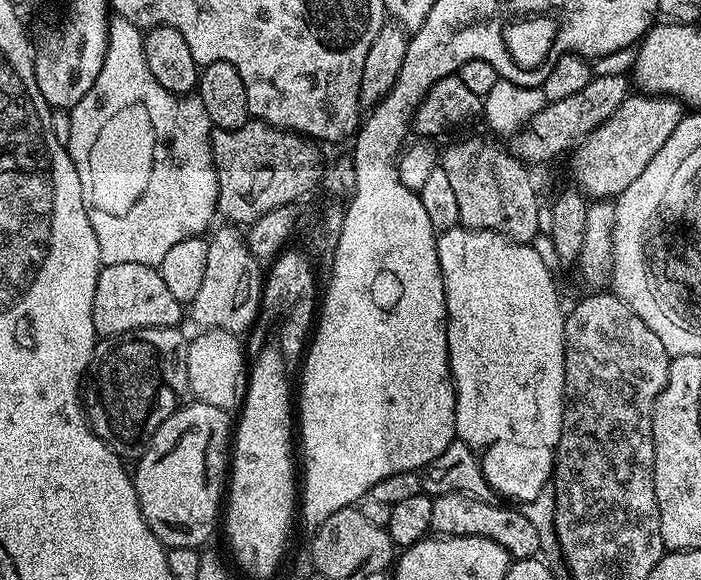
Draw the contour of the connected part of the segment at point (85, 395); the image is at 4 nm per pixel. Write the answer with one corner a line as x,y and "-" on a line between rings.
139,328
124,332
121,336
105,336
95,341
92,361
82,381
82,407
88,417
88,425
112,447
121,458
138,458
144,452
150,438
174,414
182,402
189,399
188,375
186,374
186,354
188,340
175,328

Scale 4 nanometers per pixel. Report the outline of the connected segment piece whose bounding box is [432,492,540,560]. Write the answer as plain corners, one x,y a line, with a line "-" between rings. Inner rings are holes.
446,494
437,496
432,501
434,518
432,532
441,536
481,536
490,538
504,547
512,560
531,560
539,553
537,531
533,523
524,516
523,511
503,508
500,504
491,504
491,499
479,500
473,496

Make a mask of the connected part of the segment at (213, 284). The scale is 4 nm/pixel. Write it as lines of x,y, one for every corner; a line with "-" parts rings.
223,226
207,237
206,275
198,294
194,294
190,305
190,320
201,329
217,328
227,332
244,334
244,331
262,312
261,261
254,258
248,249
245,233
236,226

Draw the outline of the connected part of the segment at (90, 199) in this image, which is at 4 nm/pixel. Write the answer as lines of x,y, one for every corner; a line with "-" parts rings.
113,15
109,19
108,49
105,52
102,68
98,70
98,78
94,82
94,86
90,86
86,98
82,98
82,102
78,102
78,106
71,108
70,113
72,121
70,122
70,140
67,149
72,156
74,166
78,170
83,206
90,218
90,226
94,226
94,238
98,238
101,265
138,262
139,264
159,266
166,250
170,250
170,246
174,246
191,236
204,236
209,231
208,223
211,222
212,216
217,215
216,198
218,196
216,167
212,165
211,135
214,131
212,123
202,106
199,95
175,96
170,90
158,86
154,74
150,74
150,66
146,66
144,38
141,29
131,24
126,18

